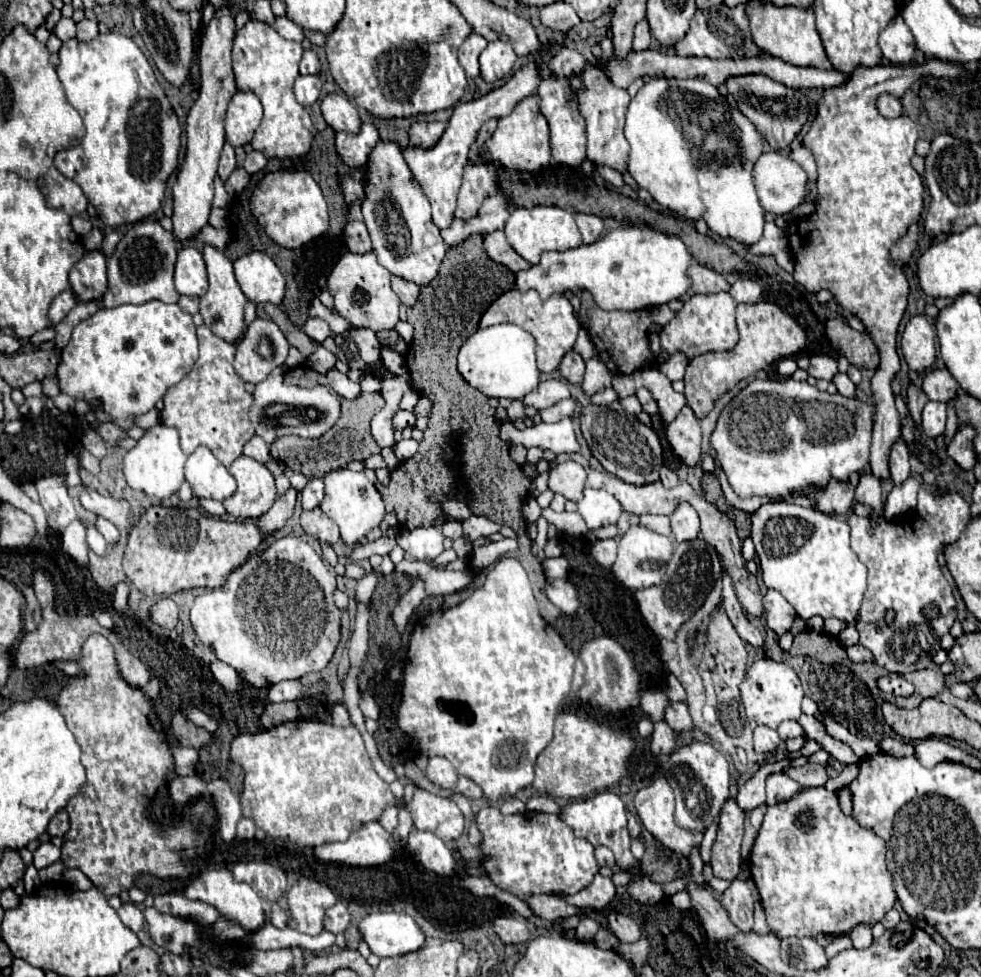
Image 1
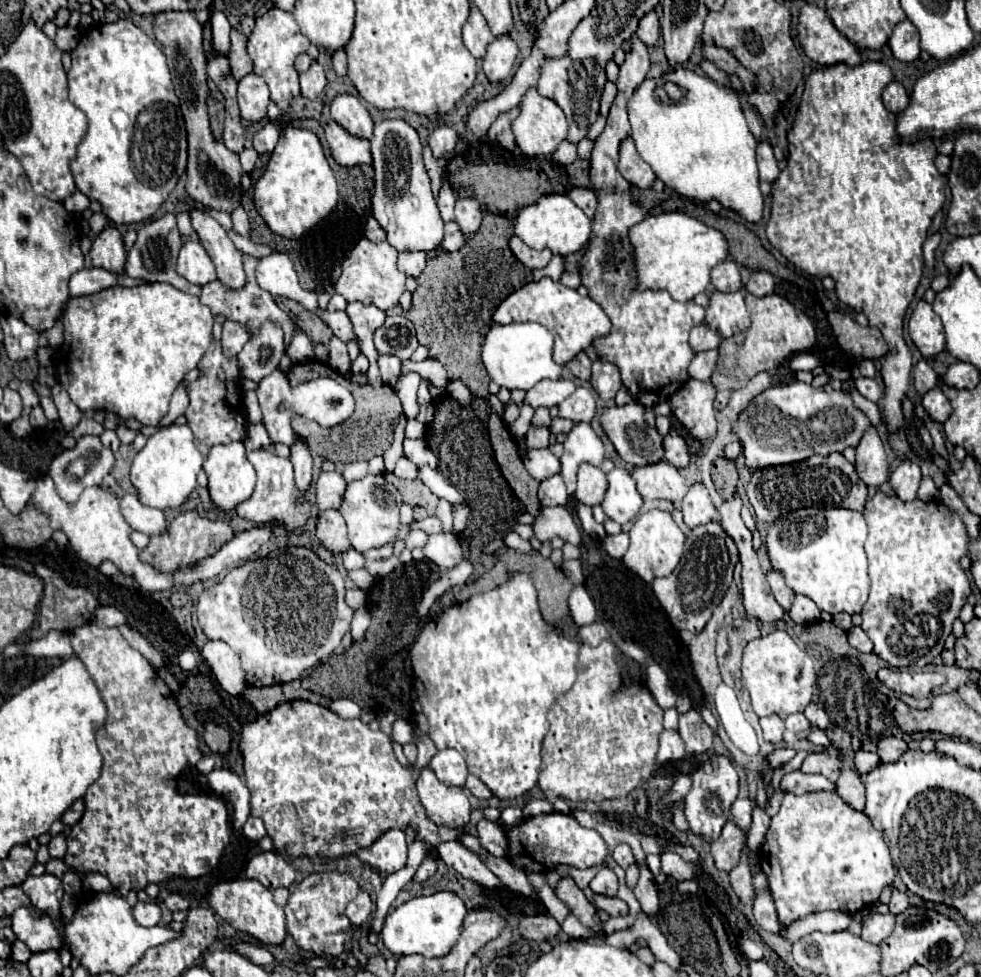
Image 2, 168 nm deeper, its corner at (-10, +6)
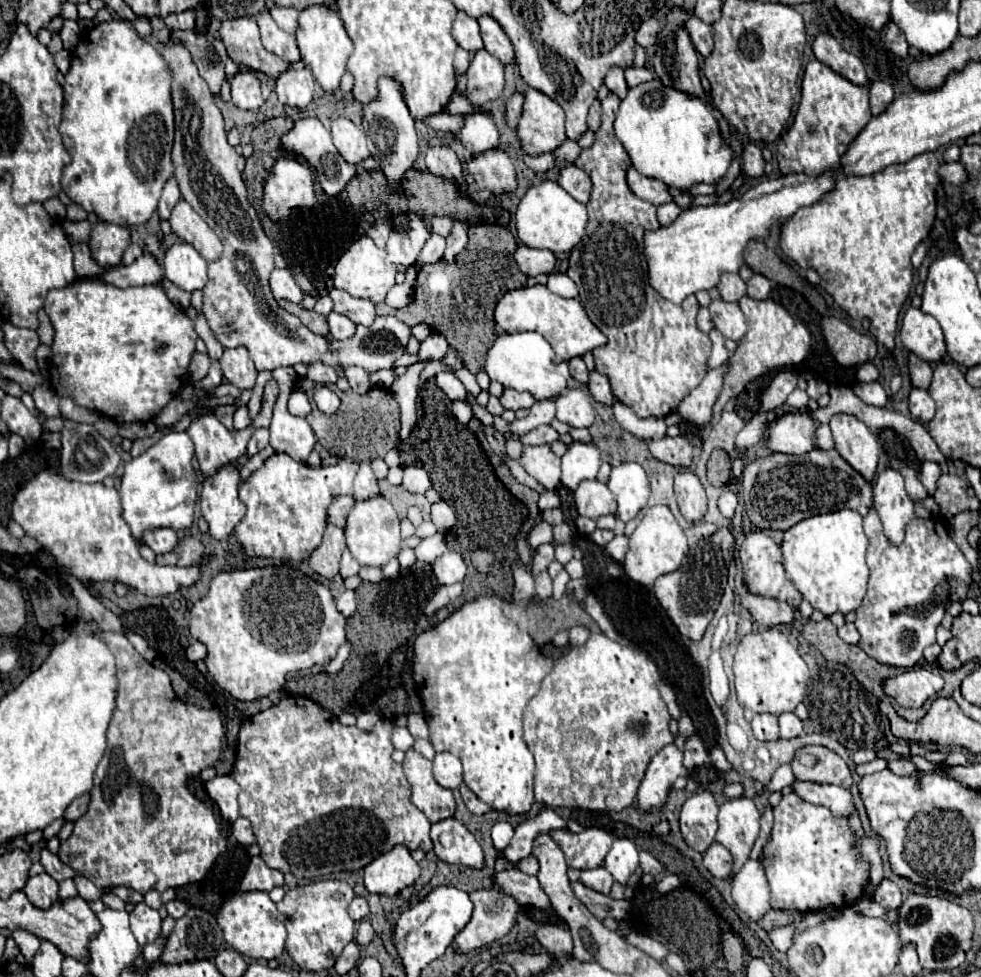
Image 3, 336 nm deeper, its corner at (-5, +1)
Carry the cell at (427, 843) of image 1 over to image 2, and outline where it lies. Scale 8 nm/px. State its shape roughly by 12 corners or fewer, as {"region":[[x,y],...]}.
{"region":[[458,840],[432,846],[464,878],[486,888],[500,880]]}

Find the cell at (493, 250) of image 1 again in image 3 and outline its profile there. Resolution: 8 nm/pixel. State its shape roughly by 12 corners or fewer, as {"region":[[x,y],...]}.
{"region":[[519,245],[515,261],[527,277],[549,275],[557,259],[551,251]]}

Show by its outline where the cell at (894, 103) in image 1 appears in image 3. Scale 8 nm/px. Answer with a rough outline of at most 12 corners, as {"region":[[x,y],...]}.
{"region":[[889,83],[869,85],[873,117],[881,115],[891,101]]}

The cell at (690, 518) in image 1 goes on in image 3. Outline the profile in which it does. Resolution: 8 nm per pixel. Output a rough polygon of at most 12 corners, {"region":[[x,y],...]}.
{"region":[[695,473],[675,477],[675,497],[685,519],[707,513],[707,495]]}

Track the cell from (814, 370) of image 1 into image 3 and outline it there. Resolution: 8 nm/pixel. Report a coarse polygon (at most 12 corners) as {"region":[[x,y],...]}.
{"region":[[801,389],[787,397],[787,405],[805,407],[809,397]]}

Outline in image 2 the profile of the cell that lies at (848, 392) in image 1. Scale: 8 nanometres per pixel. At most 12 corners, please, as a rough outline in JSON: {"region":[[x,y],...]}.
{"region":[[856,378],[856,390],[870,402],[882,398],[882,388],[872,378]]}

